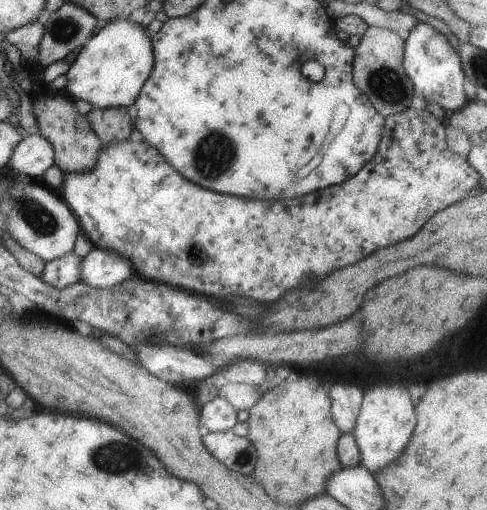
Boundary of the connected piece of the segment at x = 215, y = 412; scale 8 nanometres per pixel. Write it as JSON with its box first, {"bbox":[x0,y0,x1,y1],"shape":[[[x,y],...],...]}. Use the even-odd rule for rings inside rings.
{"bbox":[200,396,237,432],"shape":[[[220,396],[200,407],[204,432],[232,431],[237,424],[237,410]]]}

